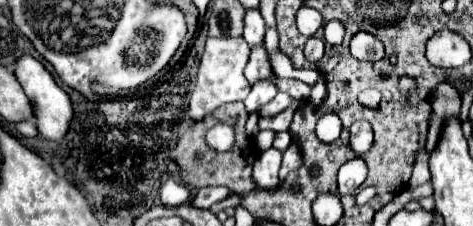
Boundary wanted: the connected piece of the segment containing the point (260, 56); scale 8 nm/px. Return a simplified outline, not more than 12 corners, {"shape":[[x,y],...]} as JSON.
{"shape":[[264,46],[250,50],[244,76],[250,84],[264,78],[276,80],[268,68]]}

